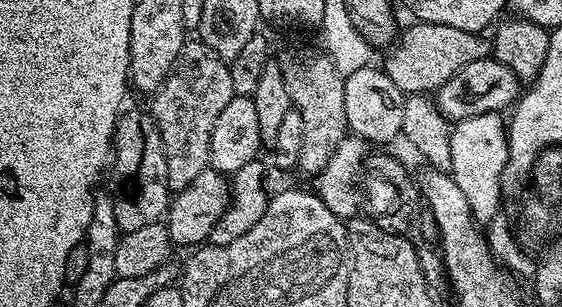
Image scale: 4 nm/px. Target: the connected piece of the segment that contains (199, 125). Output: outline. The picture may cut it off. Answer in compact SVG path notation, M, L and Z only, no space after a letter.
M192 37L185 42L172 72L164 78L156 99L150 104L152 116L162 133L162 145L168 170L168 186L173 192L181 191L198 177L198 173L209 170L210 135L218 122L218 113L226 109L232 100L230 69L225 60L210 49L210 45Z

